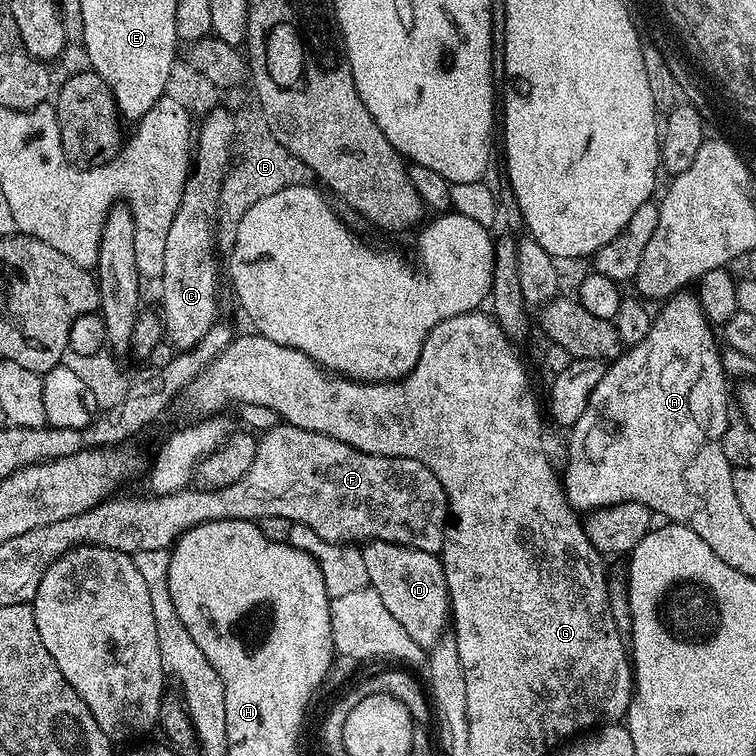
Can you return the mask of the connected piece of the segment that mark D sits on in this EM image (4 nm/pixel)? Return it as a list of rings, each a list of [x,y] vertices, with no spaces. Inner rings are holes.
[[[369,540],[362,548],[362,562],[366,562],[368,587],[375,590],[378,598],[382,598],[386,610],[394,614],[394,619],[401,624],[402,630],[406,630],[406,634],[410,634],[410,638],[414,638],[414,642],[420,648],[425,650],[433,648],[440,641],[440,637],[445,635],[447,628],[444,627],[449,627],[450,624],[448,587],[441,557],[435,552],[391,544],[385,540]]]

